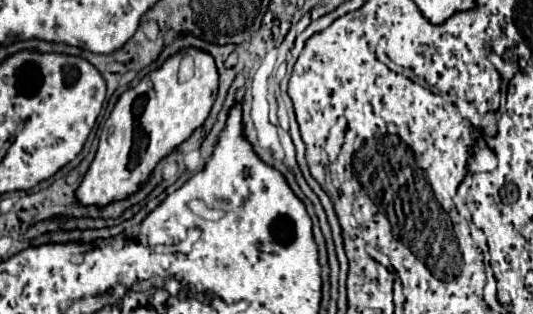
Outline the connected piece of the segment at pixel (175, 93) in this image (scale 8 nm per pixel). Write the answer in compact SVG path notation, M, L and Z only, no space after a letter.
M190 49L190 55L194 57L194 77L186 83L178 83L178 65L180 65L180 53L170 57L160 69L150 71L136 87L130 87L128 91L124 91L116 103L116 107L112 109L108 121L104 123L104 129L100 133L100 143L98 143L98 151L96 157L90 165L90 169L86 171L84 179L80 181L78 189L76 189L76 201L78 205L96 205L96 207L104 207L108 203L114 201L122 201L134 193L140 191L140 187L144 187L154 171L154 167L158 165L160 159L164 159L166 155L170 155L178 145L182 145L208 117L214 97L218 93L218 71L214 65L214 59L204 53L204 51L196 51Z

